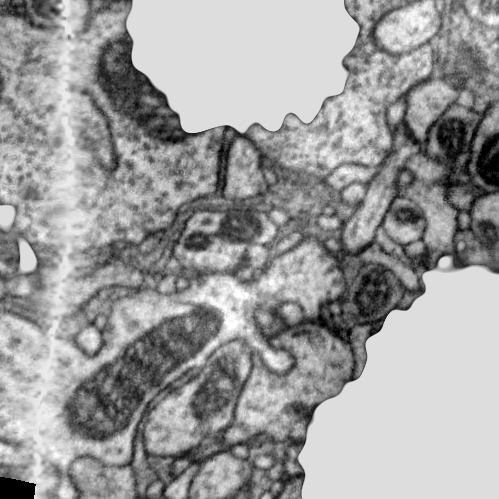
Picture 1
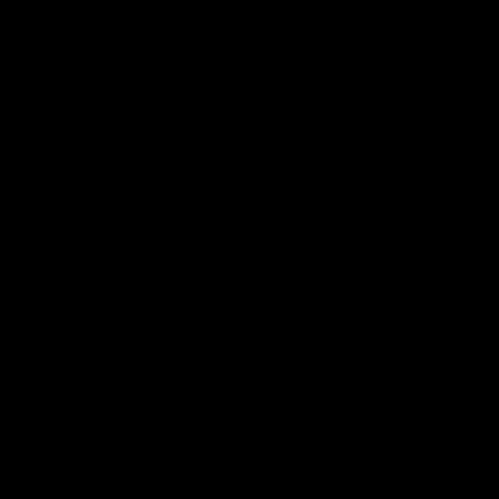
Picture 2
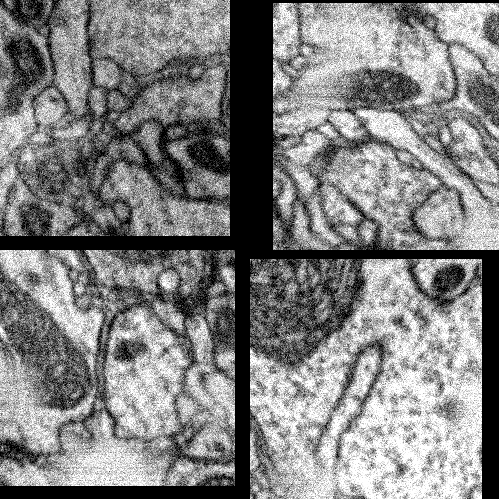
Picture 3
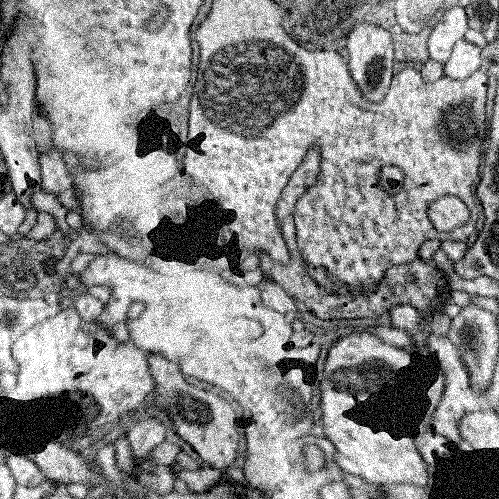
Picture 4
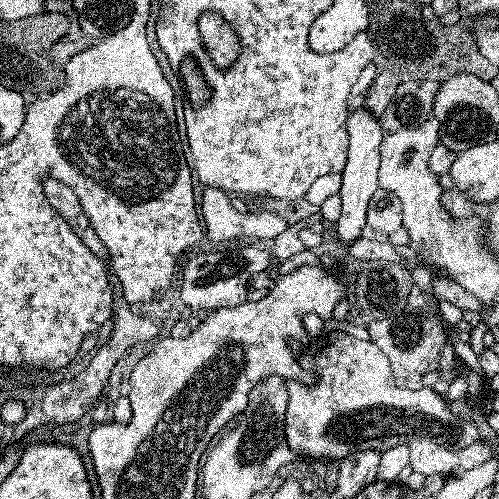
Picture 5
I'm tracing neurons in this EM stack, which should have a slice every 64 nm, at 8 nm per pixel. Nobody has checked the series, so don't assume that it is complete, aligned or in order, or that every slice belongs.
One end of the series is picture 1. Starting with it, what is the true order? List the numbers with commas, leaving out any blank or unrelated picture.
1, 5, 3, 4

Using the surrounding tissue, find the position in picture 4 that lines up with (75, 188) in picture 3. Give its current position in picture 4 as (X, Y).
(47, 285)

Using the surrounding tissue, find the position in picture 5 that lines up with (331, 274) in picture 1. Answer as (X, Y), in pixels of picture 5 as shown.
(336, 282)

